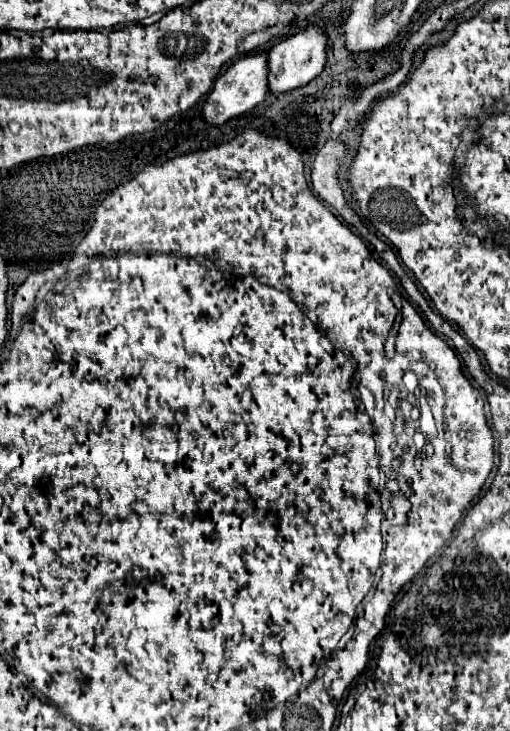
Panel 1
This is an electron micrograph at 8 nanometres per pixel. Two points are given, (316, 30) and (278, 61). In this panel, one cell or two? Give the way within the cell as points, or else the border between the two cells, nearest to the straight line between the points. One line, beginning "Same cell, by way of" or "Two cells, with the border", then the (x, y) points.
Same cell, by way of (275, 55)

